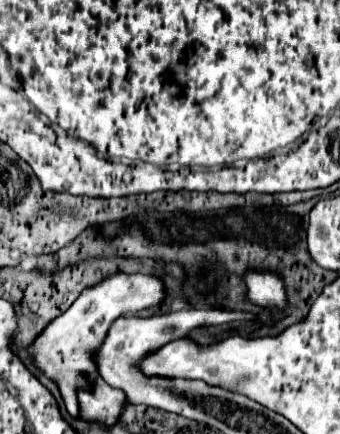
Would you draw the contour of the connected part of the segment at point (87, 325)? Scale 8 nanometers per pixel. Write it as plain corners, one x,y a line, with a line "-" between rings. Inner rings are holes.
116,272
102,282
88,286
76,302
58,318
52,320
44,334
34,342
32,356
34,364
52,380
58,382
58,388
62,392
66,410
70,416
78,416
78,390
92,388
94,380
98,378
98,366
96,366
96,354
100,346
106,340
106,334
114,320
120,316
134,315
140,310
148,310
154,306
160,306
166,298
166,286
162,284
160,276
150,274
126,274

